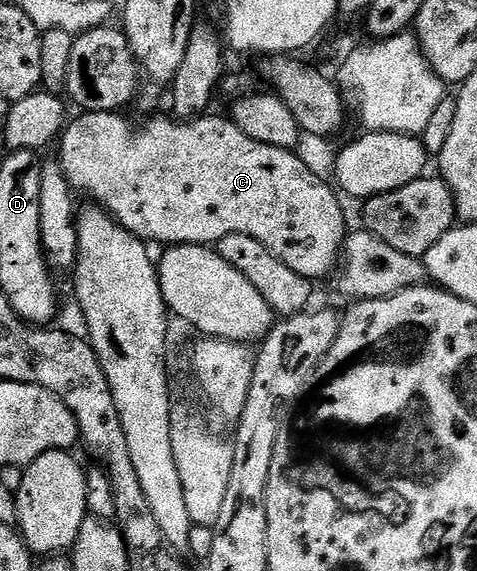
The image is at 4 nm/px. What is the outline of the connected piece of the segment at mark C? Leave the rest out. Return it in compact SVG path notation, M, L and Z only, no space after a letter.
M83 111L79 116L72 118L67 126L63 128L63 134L58 140L57 158L63 166L65 177L69 181L72 192L80 196L88 195L88 200L94 201L102 207L107 214L113 216L129 233L133 233L138 239L150 241L152 244L163 243L162 245L218 245L226 235L233 233L245 233L261 245L265 245L277 256L293 273L301 273L301 277L312 281L323 279L327 274L334 272L341 263L341 252L344 250L349 234L347 228L347 219L343 216L343 207L339 204L340 196L336 188L330 182L326 183L319 175L314 175L307 168L307 163L303 159L295 156L294 150L286 151L273 145L265 145L261 141L253 141L253 137L245 137L241 129L232 123L230 118L219 115L204 113L198 119L190 121L180 121L174 117L159 115L156 119L151 119L143 128L131 127L131 123L126 119L126 114L116 113L114 111Z

